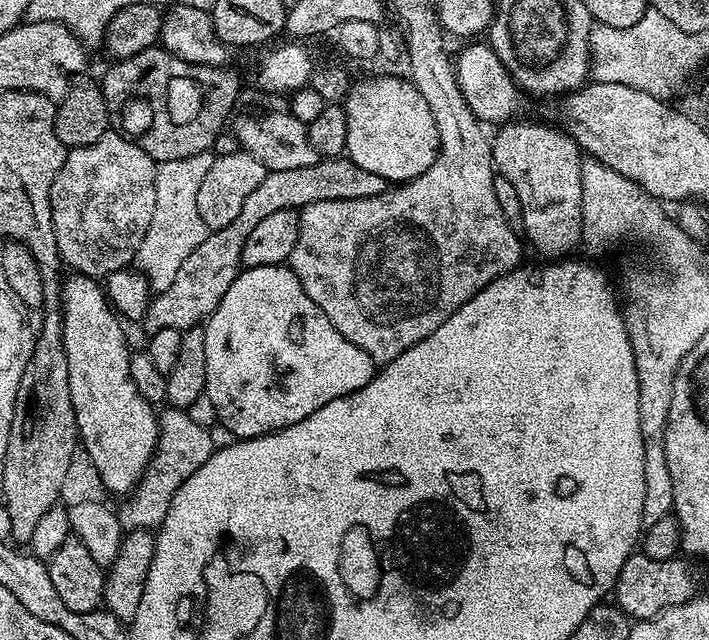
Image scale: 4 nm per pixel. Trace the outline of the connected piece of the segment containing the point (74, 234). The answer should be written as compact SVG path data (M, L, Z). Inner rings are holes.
M116 130L104 133L98 142L81 148L73 148L65 155L62 170L50 186L50 206L54 218L54 234L58 238L61 261L72 267L73 273L93 278L107 278L115 272L125 271L135 261L138 246L150 230L150 218L154 218L154 186L156 164L127 136Z

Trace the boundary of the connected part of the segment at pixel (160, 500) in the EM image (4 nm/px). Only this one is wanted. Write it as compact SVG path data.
M165 407L159 413L160 433L156 443L156 452L144 471L140 483L132 489L130 495L118 508L120 526L125 530L134 528L159 529L166 518L166 510L170 510L170 502L174 502L174 494L178 494L178 486L186 482L213 454L212 432L194 422L187 410L183 408Z

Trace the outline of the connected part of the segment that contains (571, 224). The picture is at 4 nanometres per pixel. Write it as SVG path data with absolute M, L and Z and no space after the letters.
M532 120L508 122L499 129L497 136L491 137L492 163L495 171L514 186L518 202L522 202L524 218L523 235L527 243L537 248L544 258L564 258L576 247L581 247L583 238L582 218L582 153L574 138L563 127L551 128L548 124L535 124Z

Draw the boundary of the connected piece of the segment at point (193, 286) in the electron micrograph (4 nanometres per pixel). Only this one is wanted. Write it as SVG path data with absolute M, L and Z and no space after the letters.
M347 156L325 157L314 165L269 172L247 196L238 218L234 218L230 226L222 226L222 230L209 232L202 246L198 246L198 250L194 250L194 254L190 254L190 258L182 262L174 282L170 282L164 292L155 293L149 299L148 311L142 321L143 327L148 327L149 333L167 328L185 332L188 328L203 325L218 306L218 302L222 302L226 290L230 290L234 278L240 275L242 246L246 238L250 238L250 230L254 230L254 226L258 226L262 218L270 218L270 214L278 214L278 210L287 208L299 210L314 202L374 197L387 191L387 188L387 180L378 174L370 174Z

